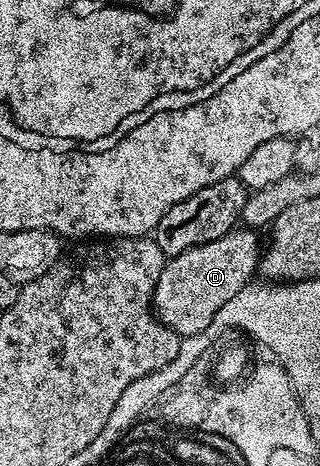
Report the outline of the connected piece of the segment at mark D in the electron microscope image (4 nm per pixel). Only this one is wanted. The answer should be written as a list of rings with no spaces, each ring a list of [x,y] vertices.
[[[252,228],[229,230],[226,236],[210,240],[210,244],[195,246],[167,259],[152,297],[152,308],[160,323],[181,336],[200,334],[202,328],[215,323],[218,308],[242,292],[257,275],[262,238],[256,234],[259,233]]]

